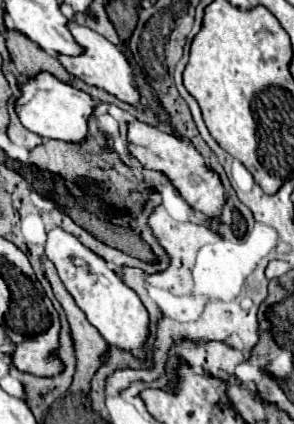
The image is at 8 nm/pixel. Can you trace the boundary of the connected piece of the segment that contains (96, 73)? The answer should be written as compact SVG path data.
M68 22L68 28L72 30L72 36L76 38L76 42L80 42L80 46L84 46L84 54L78 54L78 56L64 56L64 54L58 54L56 58L60 60L60 64L76 78L84 80L86 84L92 84L92 86L98 86L98 88L104 88L106 92L114 94L118 100L122 102L128 102L132 106L138 104L140 96L132 84L132 68L130 64L126 62L124 54L120 52L118 46L114 46L112 42L108 42L104 36L100 36L98 32L90 30L88 26L84 24L76 24L76 22Z

